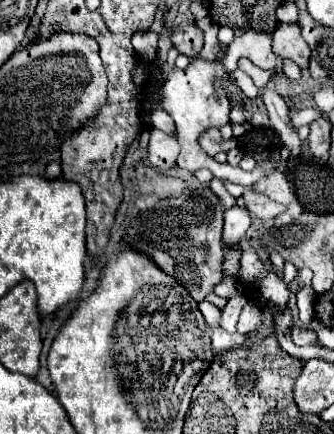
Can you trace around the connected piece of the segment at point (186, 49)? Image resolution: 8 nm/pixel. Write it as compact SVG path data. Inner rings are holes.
M183 23L171 31L171 43L181 55L195 59L203 49L203 31L193 23Z

